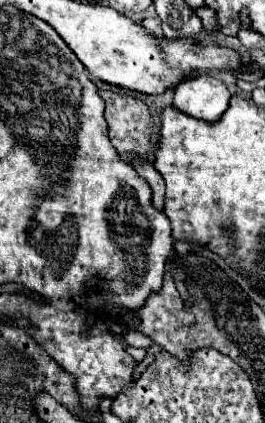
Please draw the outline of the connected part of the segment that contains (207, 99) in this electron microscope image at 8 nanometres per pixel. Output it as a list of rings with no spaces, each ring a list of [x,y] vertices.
[[[200,75],[184,79],[174,89],[172,105],[190,117],[212,123],[222,117],[224,109],[228,107],[228,101],[230,101],[230,91],[220,79]]]

